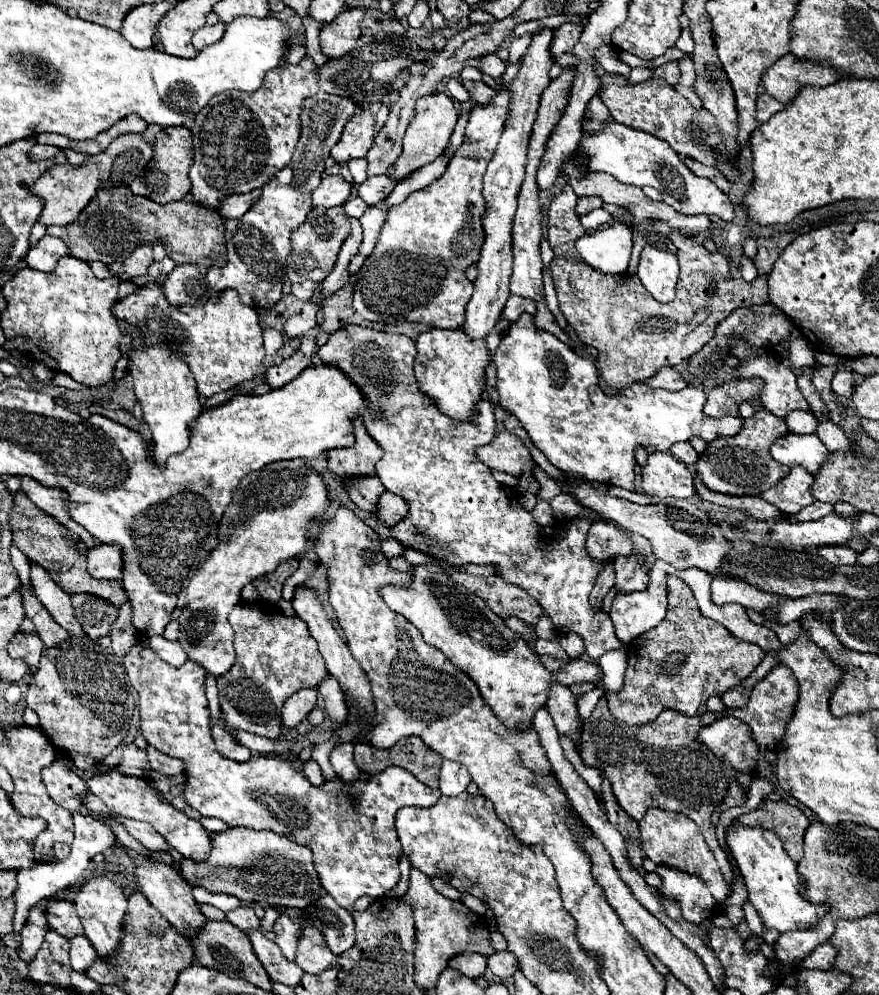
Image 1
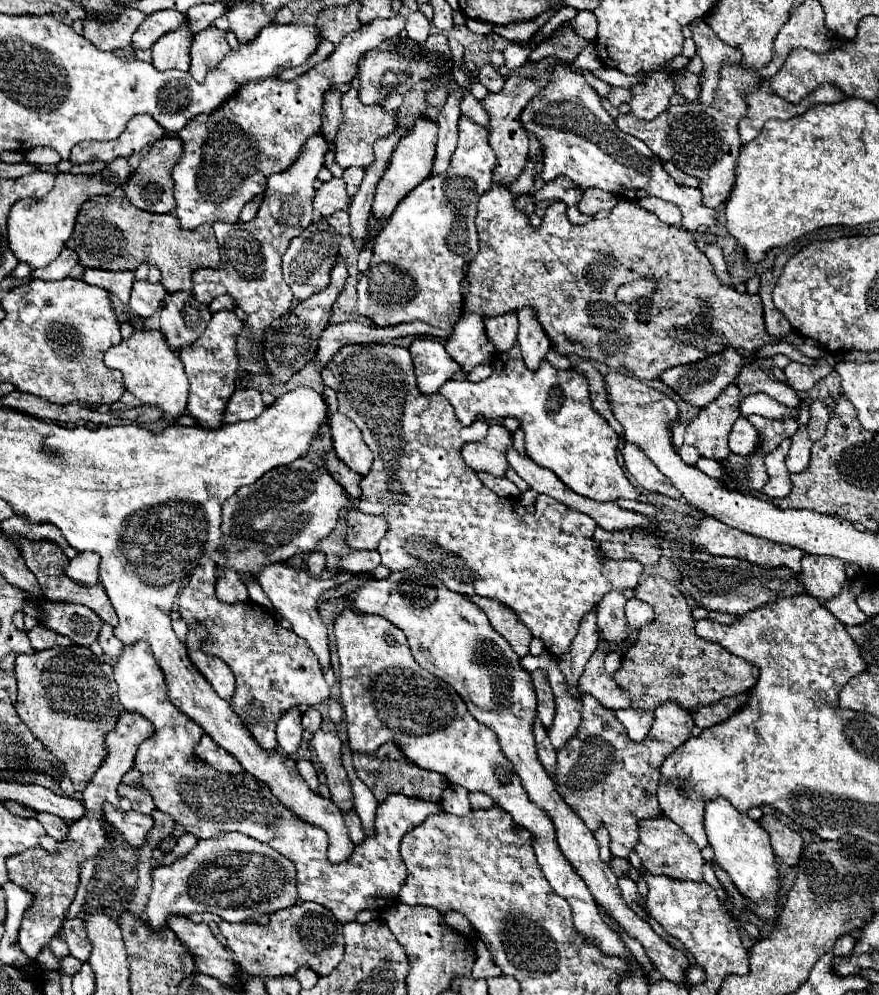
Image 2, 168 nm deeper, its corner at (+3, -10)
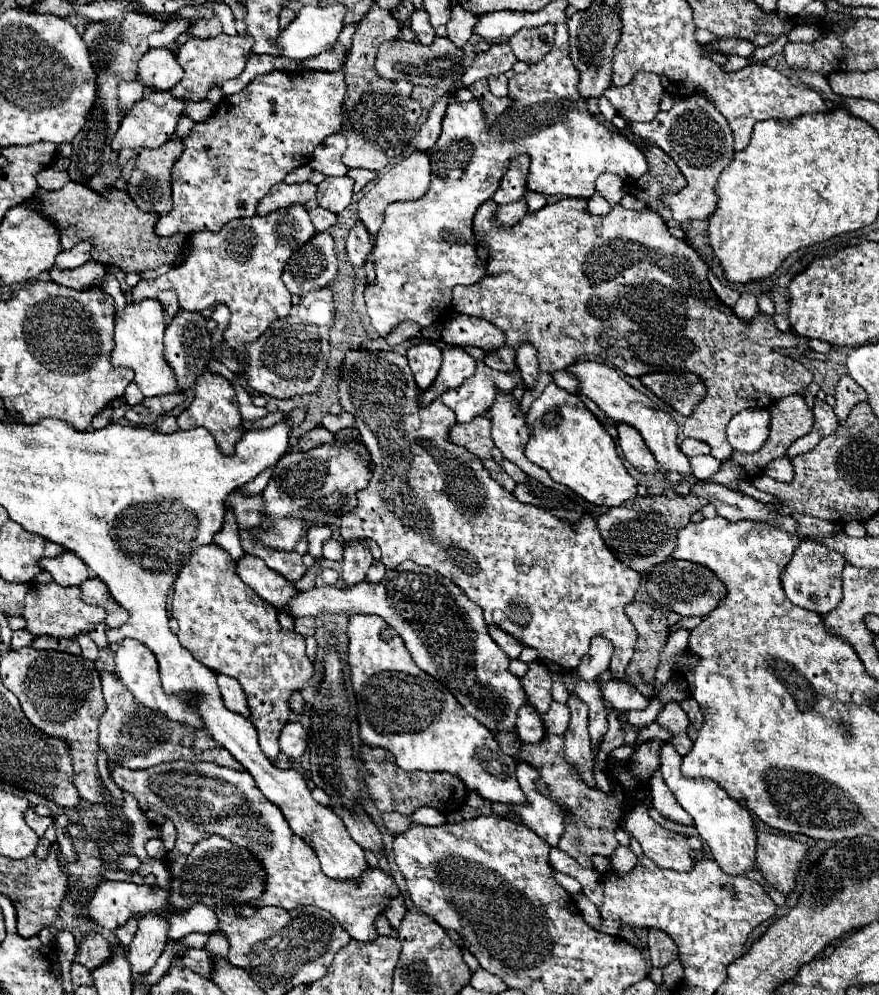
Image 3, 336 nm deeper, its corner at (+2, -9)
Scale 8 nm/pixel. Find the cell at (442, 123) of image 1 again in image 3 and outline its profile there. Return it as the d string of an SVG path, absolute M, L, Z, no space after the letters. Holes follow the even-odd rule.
M414 150L406 158L400 158L396 164L392 164L390 170L386 170L378 178L378 182L358 202L358 218L364 222L368 232L372 236L378 234L382 220L384 220L384 210L386 210L388 204L398 202L398 200L418 200L418 198L422 198L426 194L426 190L430 188L430 176L432 176L432 164L430 164L428 152Z

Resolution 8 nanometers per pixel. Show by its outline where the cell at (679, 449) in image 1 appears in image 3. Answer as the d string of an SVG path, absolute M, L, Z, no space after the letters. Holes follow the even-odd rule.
M686 438L686 440L682 440L680 450L682 450L688 458L698 456L698 454L710 454L710 446L708 446L706 442L700 442L700 440L694 440L694 438Z

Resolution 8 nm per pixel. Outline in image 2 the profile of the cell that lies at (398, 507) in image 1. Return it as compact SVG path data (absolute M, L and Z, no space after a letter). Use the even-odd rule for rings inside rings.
M357 509L349 511L347 515L347 535L345 543L353 551L373 551L377 549L377 543L385 535L385 519L375 515L365 515Z

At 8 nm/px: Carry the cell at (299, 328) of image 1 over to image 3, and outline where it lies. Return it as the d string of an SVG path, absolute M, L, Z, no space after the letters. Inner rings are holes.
M330 286L302 296L284 320L272 322L256 342L246 344L246 354L250 358L250 364L246 368L248 384L256 392L264 392L272 398L292 398L318 392L330 354L328 332L332 328L332 322L334 300Z

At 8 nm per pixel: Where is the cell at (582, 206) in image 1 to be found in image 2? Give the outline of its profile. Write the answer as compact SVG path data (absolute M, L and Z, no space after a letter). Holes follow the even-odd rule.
M589 189L583 193L581 201L579 201L579 211L585 215L593 215L595 211L601 209L613 209L619 203L619 197L611 191L603 191L603 189Z

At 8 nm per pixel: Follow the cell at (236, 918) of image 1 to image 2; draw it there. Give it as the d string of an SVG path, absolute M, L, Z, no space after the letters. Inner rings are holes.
M299 903L269 915L267 925L257 923L227 923L221 921L219 929L227 937L227 947L233 951L239 967L253 977L285 977L295 975L299 967L309 967L317 975L329 975L343 959L345 943L341 923L335 915L317 903Z

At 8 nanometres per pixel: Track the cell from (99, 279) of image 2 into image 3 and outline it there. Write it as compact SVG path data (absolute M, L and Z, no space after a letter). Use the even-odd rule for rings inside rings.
M94 260L78 266L78 268L72 268L72 270L56 270L52 268L50 270L50 278L58 284L64 284L68 288L74 288L74 290L86 290L86 288L92 288L96 280L106 280L108 278L108 272L106 272L106 266L102 264L96 264Z

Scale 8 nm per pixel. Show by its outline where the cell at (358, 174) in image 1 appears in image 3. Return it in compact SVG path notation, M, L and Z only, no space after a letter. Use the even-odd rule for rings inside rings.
M350 168L348 176L354 180L354 192L360 192L370 180L374 180L376 172L370 172L366 168Z

